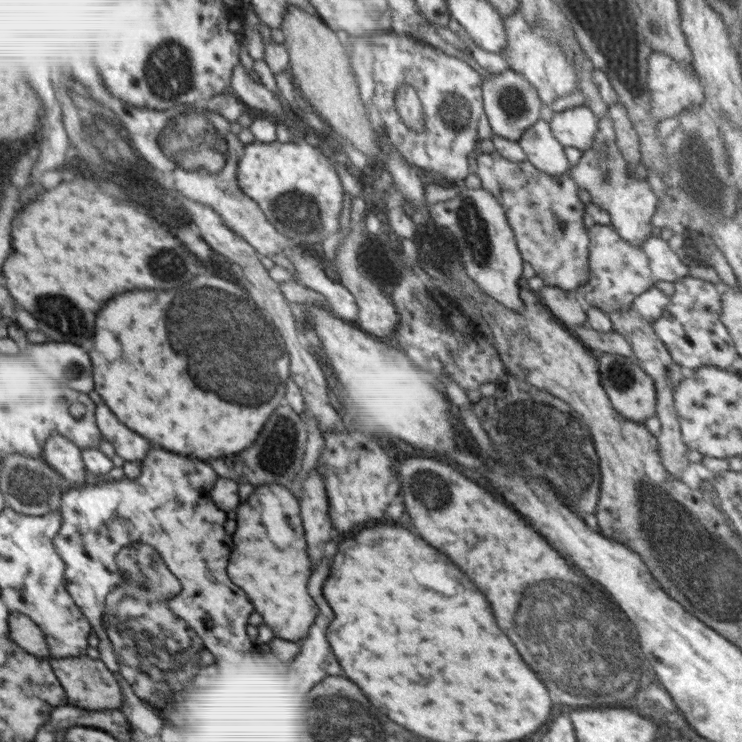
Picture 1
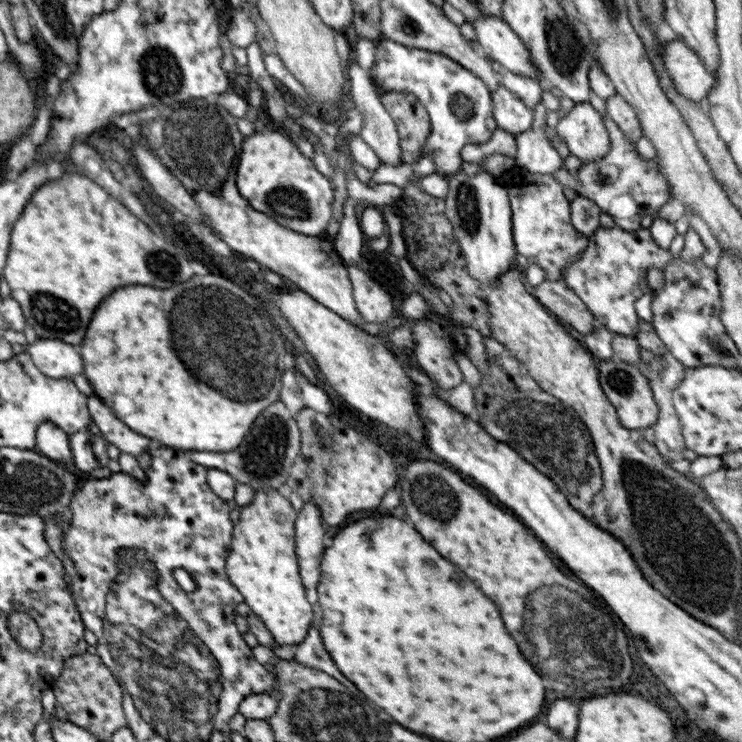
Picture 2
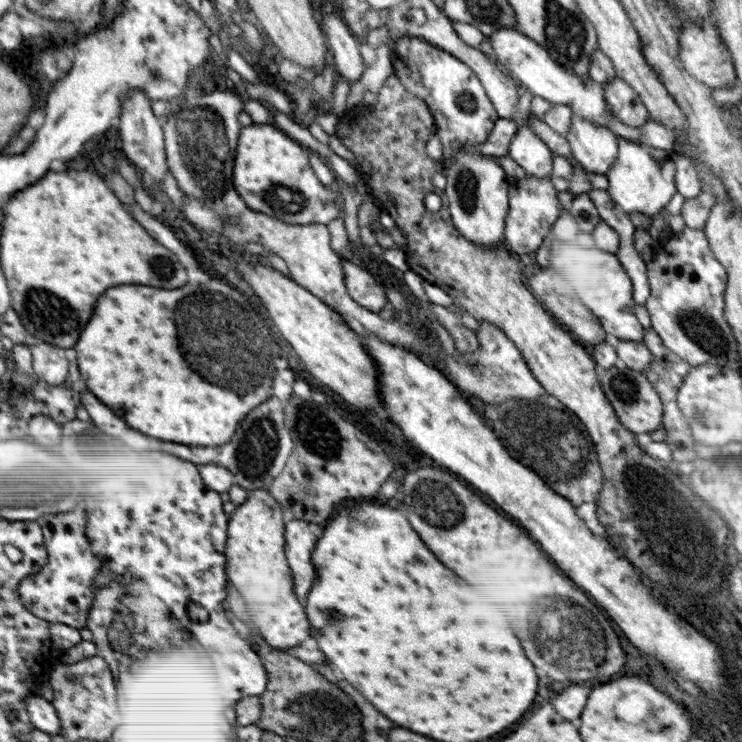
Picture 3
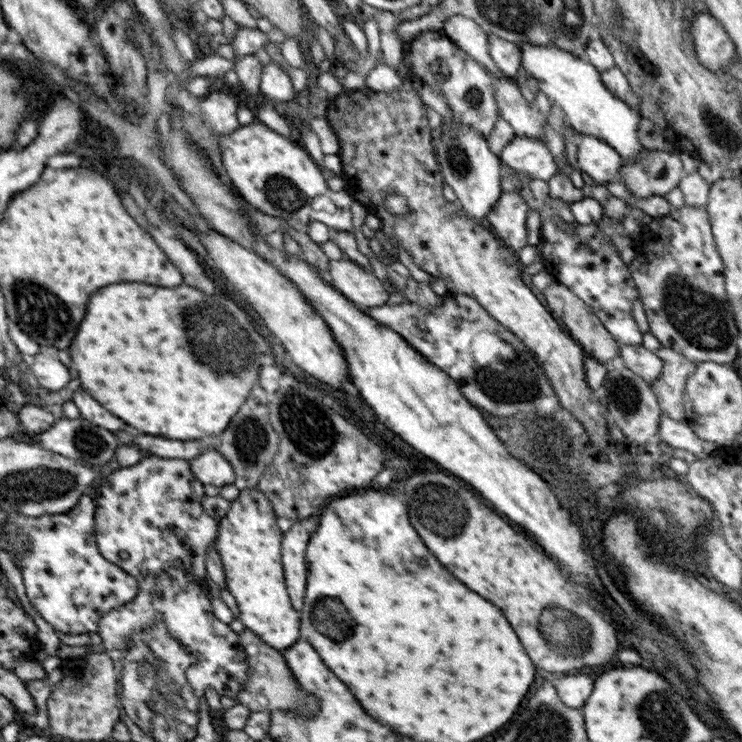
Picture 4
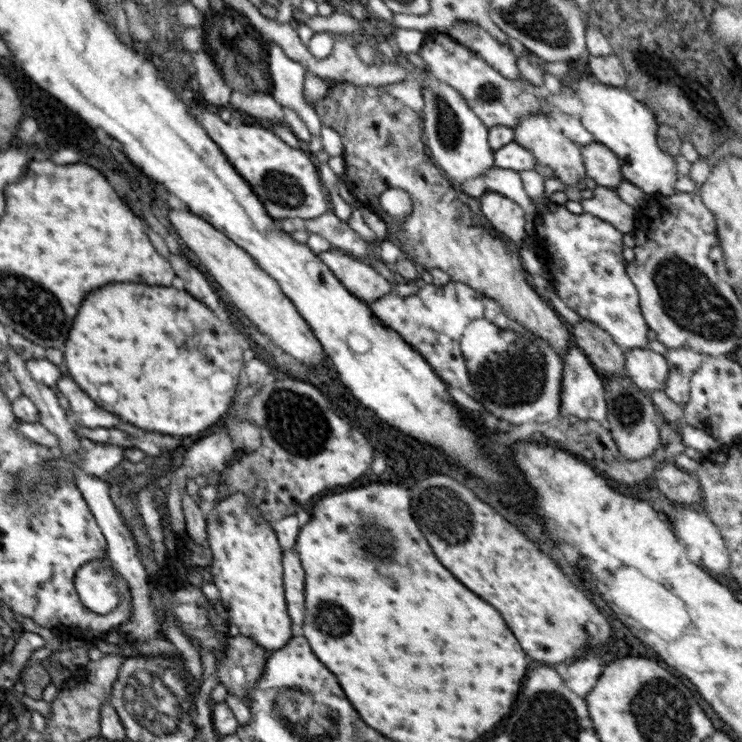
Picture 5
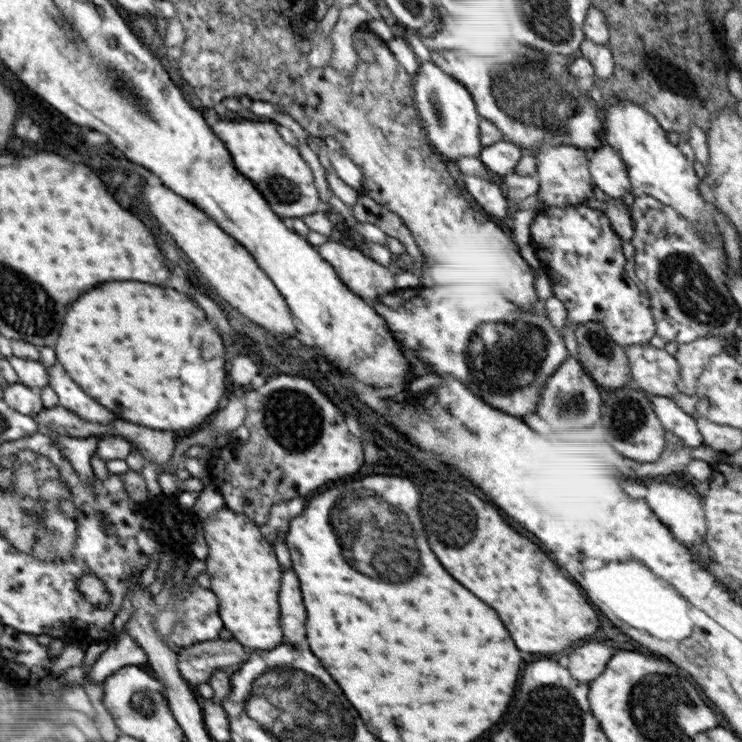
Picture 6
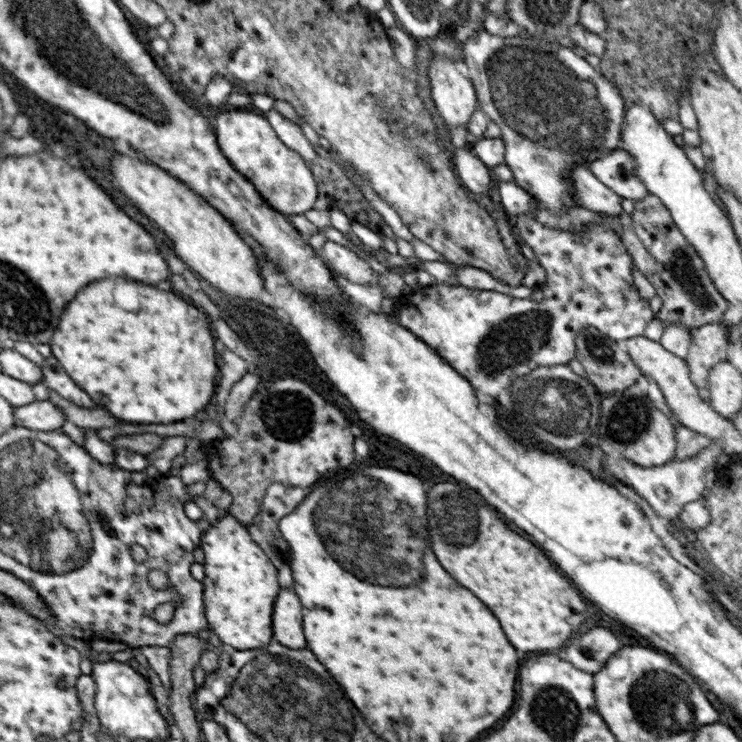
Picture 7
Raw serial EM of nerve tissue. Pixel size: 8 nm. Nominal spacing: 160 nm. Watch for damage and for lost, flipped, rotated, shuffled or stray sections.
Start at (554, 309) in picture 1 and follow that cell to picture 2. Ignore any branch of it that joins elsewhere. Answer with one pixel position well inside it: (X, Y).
(556, 296)

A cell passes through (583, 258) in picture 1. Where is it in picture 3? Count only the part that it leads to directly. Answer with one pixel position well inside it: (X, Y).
(534, 204)

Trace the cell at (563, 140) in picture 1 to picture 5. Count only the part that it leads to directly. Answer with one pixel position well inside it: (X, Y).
(604, 167)

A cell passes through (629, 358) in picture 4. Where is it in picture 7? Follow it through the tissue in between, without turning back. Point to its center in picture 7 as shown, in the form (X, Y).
(671, 373)

